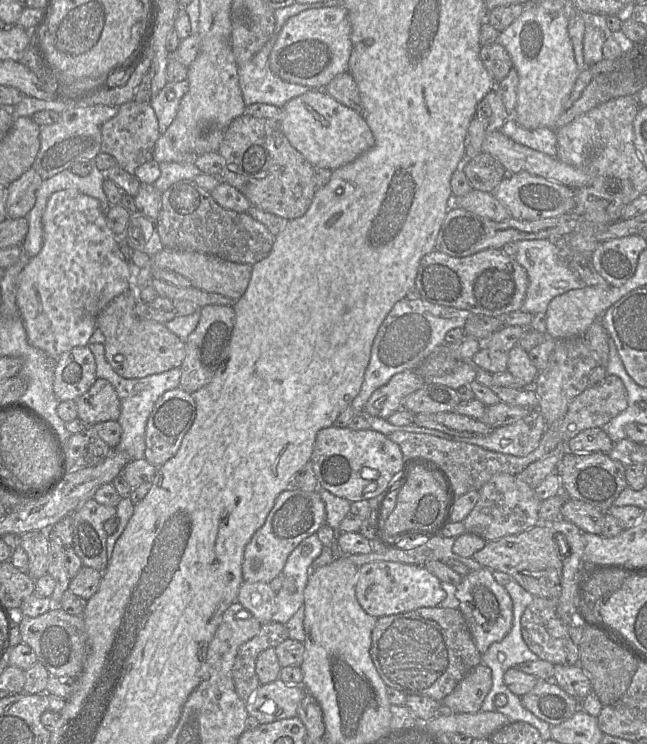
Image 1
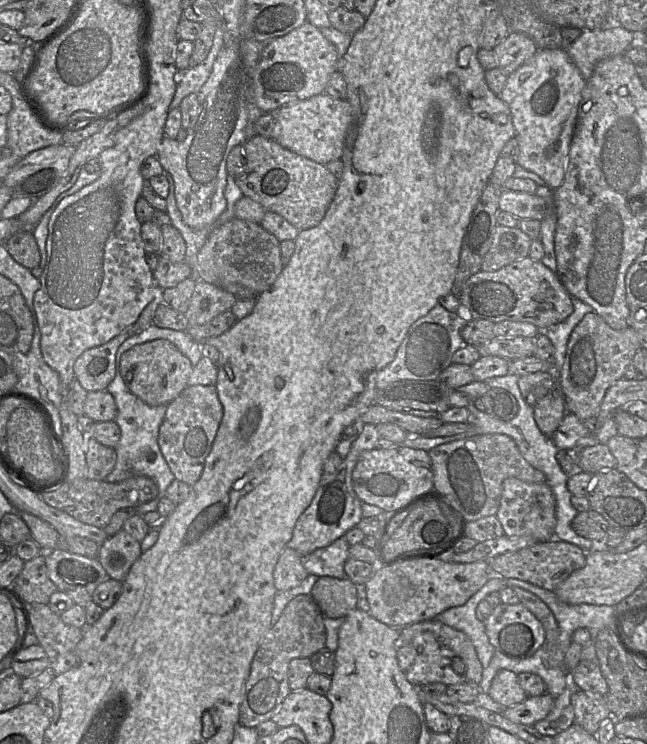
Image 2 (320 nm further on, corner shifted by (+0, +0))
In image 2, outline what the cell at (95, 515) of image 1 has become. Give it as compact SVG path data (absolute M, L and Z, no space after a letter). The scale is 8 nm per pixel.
M121 529L100 545L97 559L110 578L123 583L142 553L140 542Z

